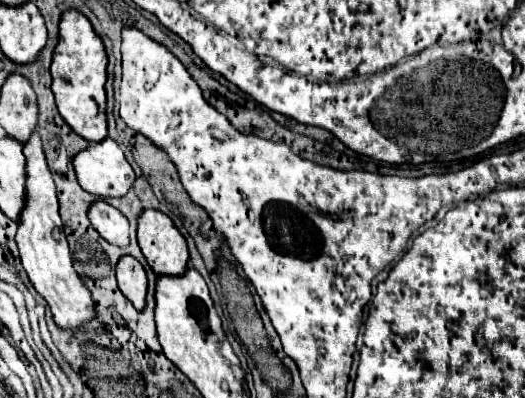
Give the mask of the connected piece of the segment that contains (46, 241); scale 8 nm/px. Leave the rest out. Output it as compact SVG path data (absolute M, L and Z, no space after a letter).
M35 132L23 146L27 158L27 206L21 214L21 224L17 230L17 246L21 254L21 264L33 284L33 288L45 298L53 312L53 320L61 330L79 330L97 316L95 302L89 288L81 282L73 268L67 238L63 234L63 222L59 218L59 202L55 194L55 184L51 172L45 164L45 154L41 148L41 138Z

